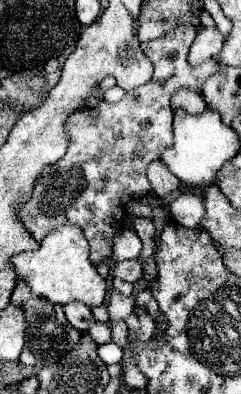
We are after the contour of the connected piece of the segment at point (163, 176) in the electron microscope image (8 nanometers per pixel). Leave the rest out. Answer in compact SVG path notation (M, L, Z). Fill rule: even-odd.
M148 168L146 176L148 176L148 182L152 184L152 190L160 198L164 198L170 192L176 192L180 186L180 180L176 180L176 176L166 168Z

